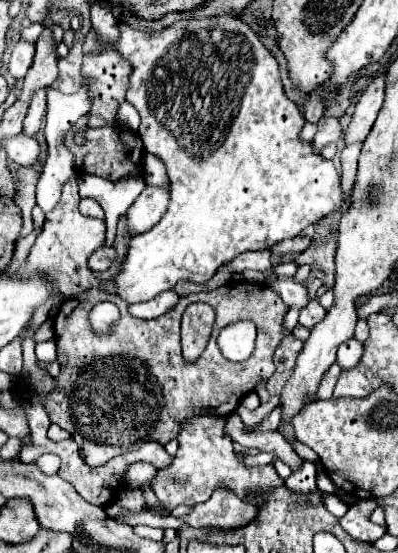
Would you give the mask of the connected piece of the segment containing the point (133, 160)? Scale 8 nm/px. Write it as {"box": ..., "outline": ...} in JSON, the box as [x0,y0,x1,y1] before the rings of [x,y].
{"box":[65,115,145,181],"outline":[[[87,115],[77,121],[77,131],[83,131],[83,137],[85,137],[83,145],[71,143],[69,137],[65,139],[67,147],[75,153],[77,169],[91,173],[91,175],[99,175],[99,177],[109,179],[109,181],[117,181],[119,175],[133,175],[133,173],[141,171],[141,161],[143,161],[145,149],[143,149],[143,143],[141,143],[137,133],[121,129],[121,127],[91,129],[91,127],[87,127]]]}

